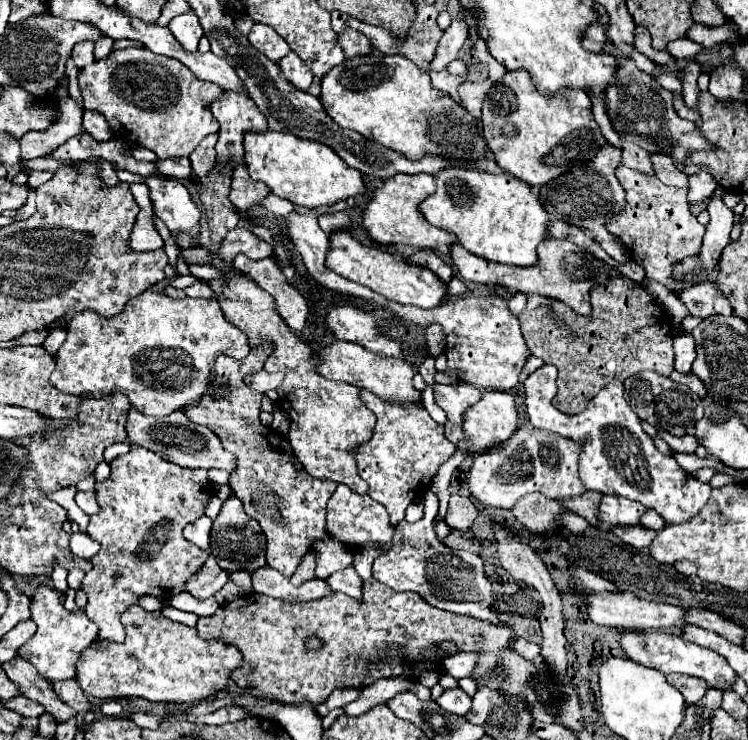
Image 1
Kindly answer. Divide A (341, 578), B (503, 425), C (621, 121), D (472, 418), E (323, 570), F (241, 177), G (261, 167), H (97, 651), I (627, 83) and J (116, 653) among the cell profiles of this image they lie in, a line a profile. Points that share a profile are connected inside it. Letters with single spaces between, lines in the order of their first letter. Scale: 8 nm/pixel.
A
B D
C I
E
F
G
H J

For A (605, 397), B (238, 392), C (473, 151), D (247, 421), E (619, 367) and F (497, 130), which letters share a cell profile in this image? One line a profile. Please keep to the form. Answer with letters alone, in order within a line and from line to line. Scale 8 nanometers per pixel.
A
B D
C
E
F

